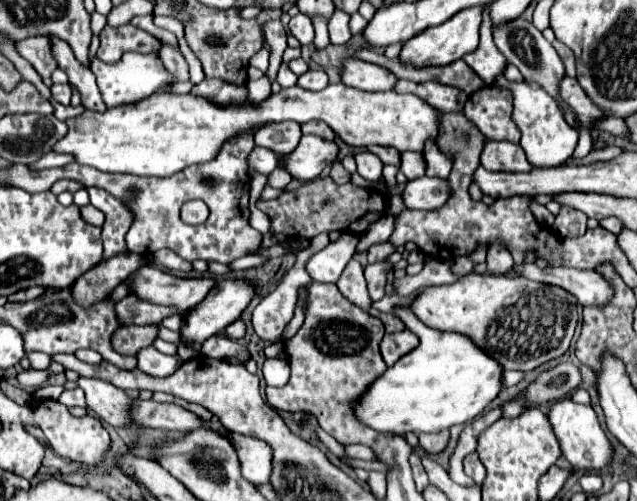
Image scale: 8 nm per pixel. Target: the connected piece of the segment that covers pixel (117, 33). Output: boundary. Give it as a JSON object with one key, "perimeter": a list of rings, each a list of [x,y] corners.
{"perimeter":[[[126,24],[120,28],[112,28],[106,26],[100,32],[100,48],[96,52],[96,56],[104,62],[118,62],[122,58],[124,52],[158,52],[160,50],[160,42],[156,36]]]}

